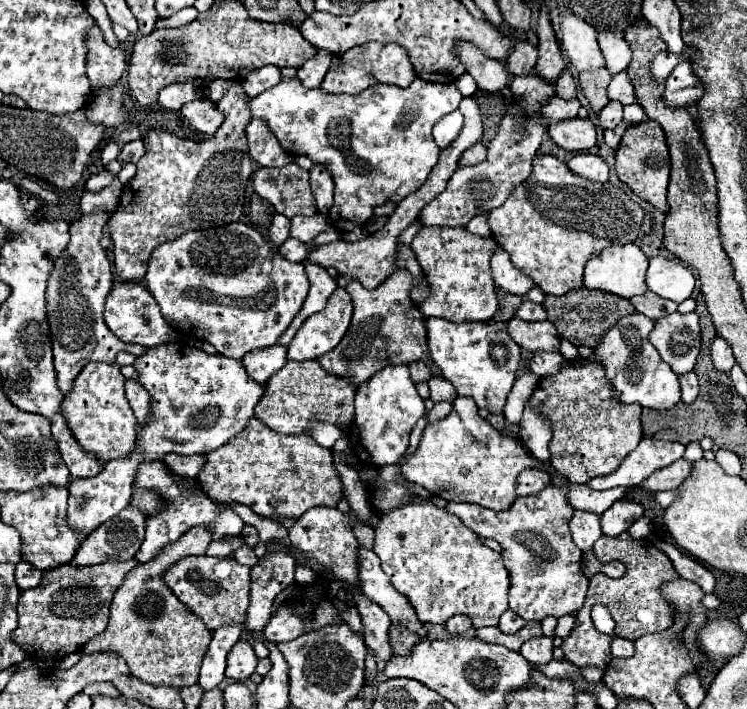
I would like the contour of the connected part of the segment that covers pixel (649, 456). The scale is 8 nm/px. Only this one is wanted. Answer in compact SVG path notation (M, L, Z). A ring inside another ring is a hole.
M643 438L639 446L621 462L621 466L607 474L593 478L587 482L593 490L607 490L613 486L639 486L643 480L647 480L655 470L665 468L673 464L675 460L683 458L685 444L681 442L665 442L665 440L653 440Z

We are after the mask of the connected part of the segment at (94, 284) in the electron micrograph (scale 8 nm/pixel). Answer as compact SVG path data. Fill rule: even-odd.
M93 212L89 216L79 218L69 226L71 242L55 262L55 268L49 276L47 286L47 318L51 326L51 340L53 340L53 356L55 356L55 374L57 386L63 394L71 392L71 386L83 370L83 366L91 360L115 360L117 352L129 352L138 357L146 351L146 347L139 344L123 344L119 338L107 330L103 320L103 306L105 298L113 288L113 272L111 262L105 250L99 246L103 228L109 220L109 214Z

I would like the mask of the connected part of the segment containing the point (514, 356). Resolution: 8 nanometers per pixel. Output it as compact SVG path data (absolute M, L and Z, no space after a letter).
M429 318L425 326L429 354L443 378L455 386L459 396L469 396L479 408L485 408L491 414L501 414L521 358L521 350L507 334L507 326L491 322L455 324L443 318Z

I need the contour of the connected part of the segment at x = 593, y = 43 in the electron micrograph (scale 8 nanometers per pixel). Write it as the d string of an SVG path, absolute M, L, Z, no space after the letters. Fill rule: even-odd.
M567 16L561 22L561 46L579 72L599 70L605 66L603 52L597 44L597 30L577 16Z

